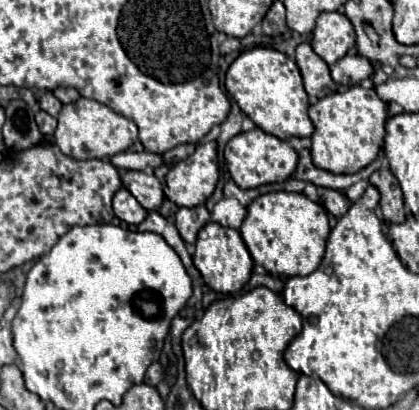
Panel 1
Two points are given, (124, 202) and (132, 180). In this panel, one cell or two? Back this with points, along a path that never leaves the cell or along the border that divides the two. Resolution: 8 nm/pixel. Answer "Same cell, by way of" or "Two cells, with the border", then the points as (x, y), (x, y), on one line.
Two cells, with the border (122, 187), (131, 192), (137, 199), (137, 202), (148, 212)

